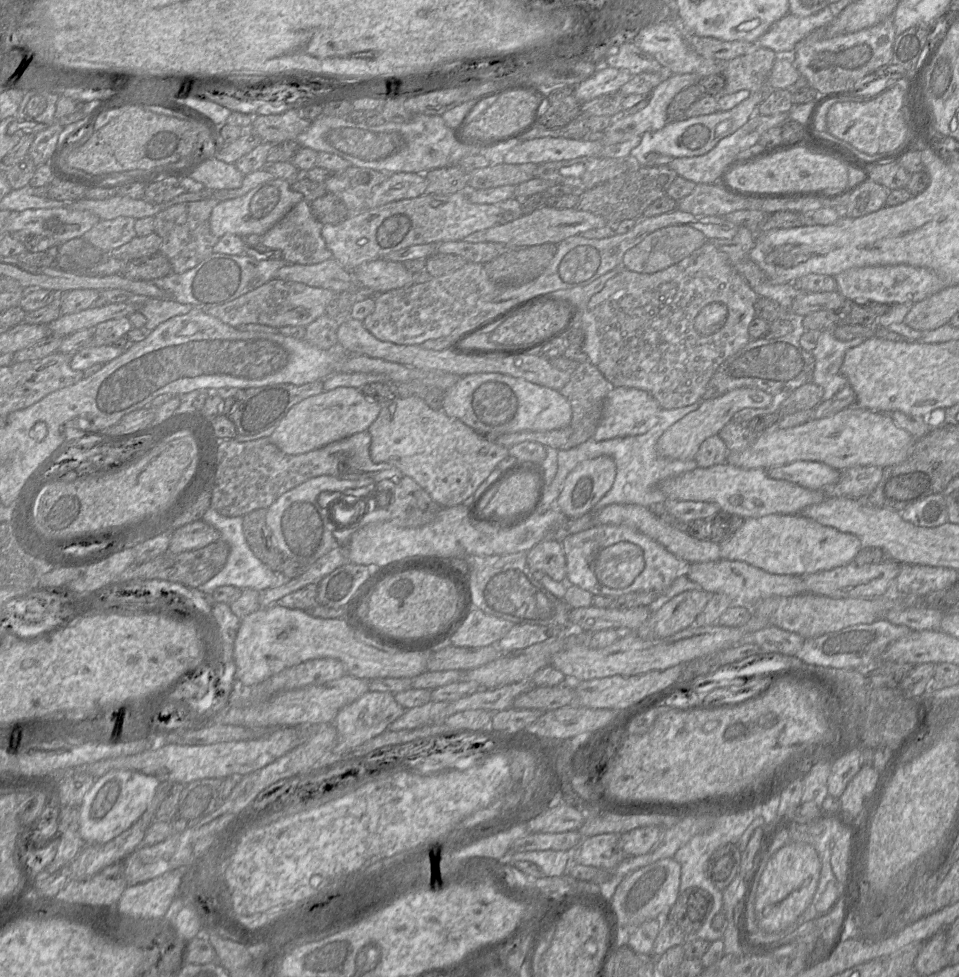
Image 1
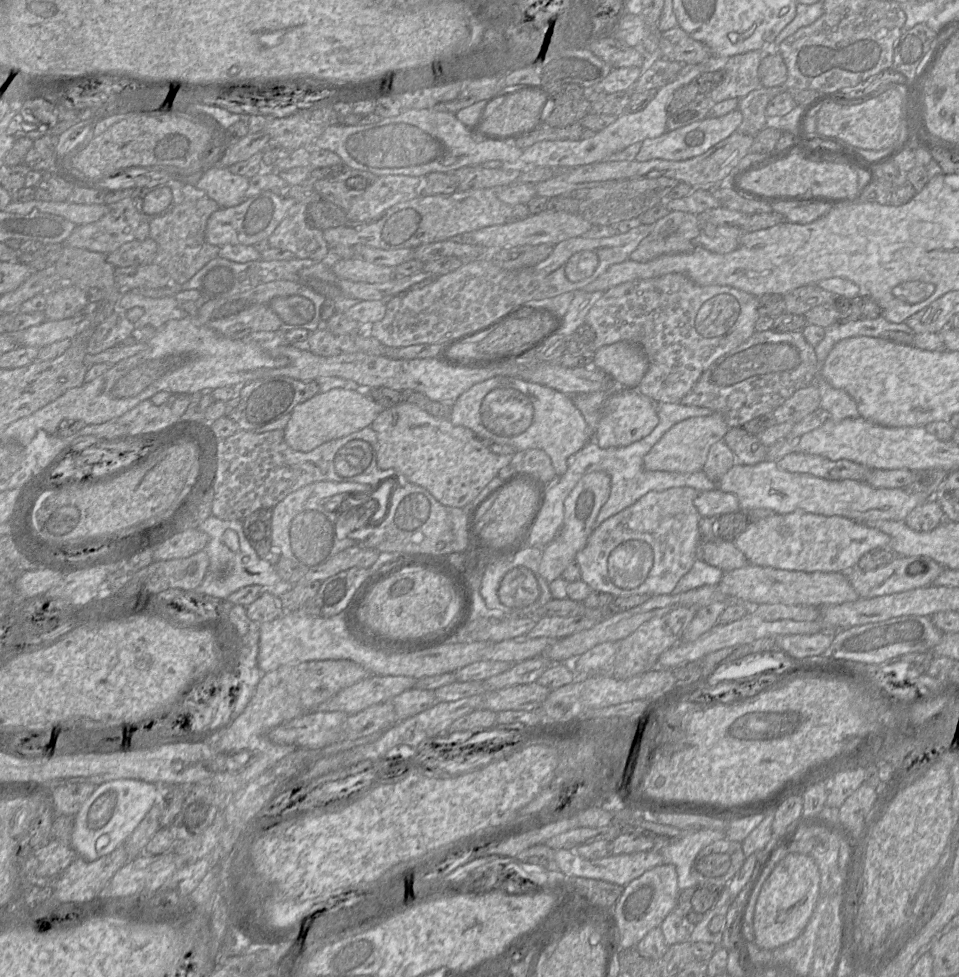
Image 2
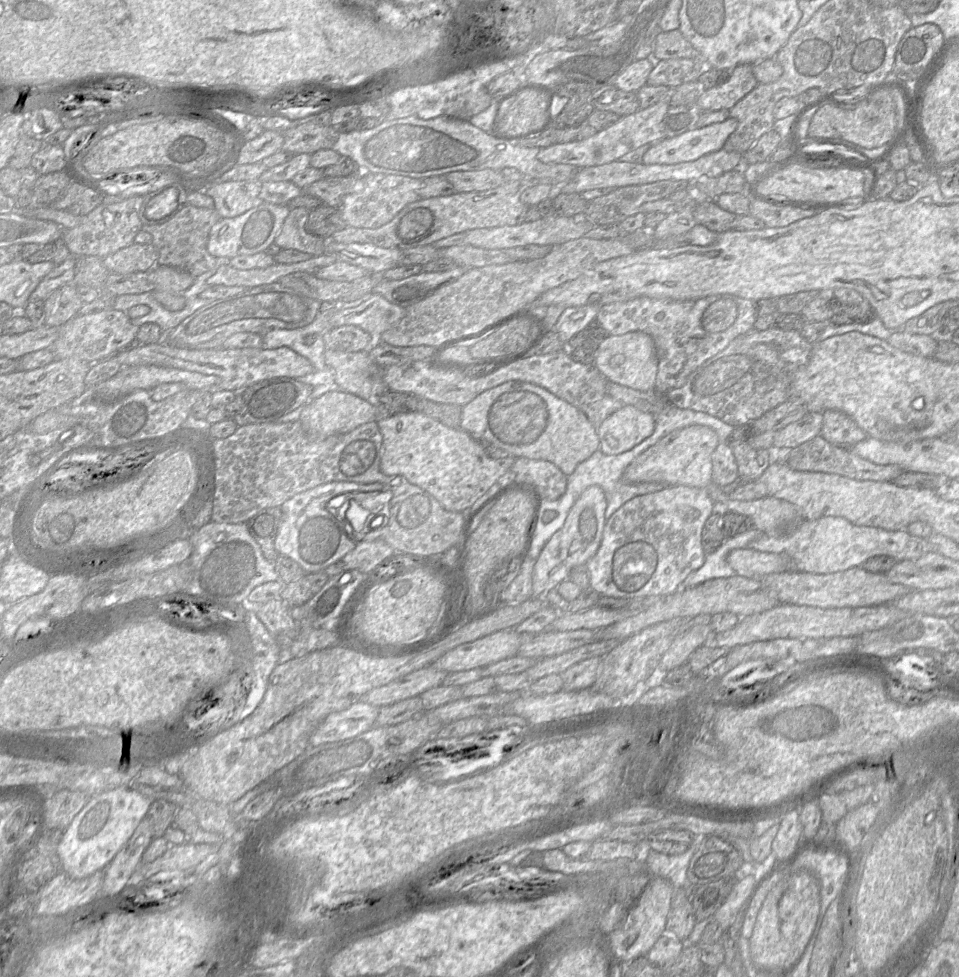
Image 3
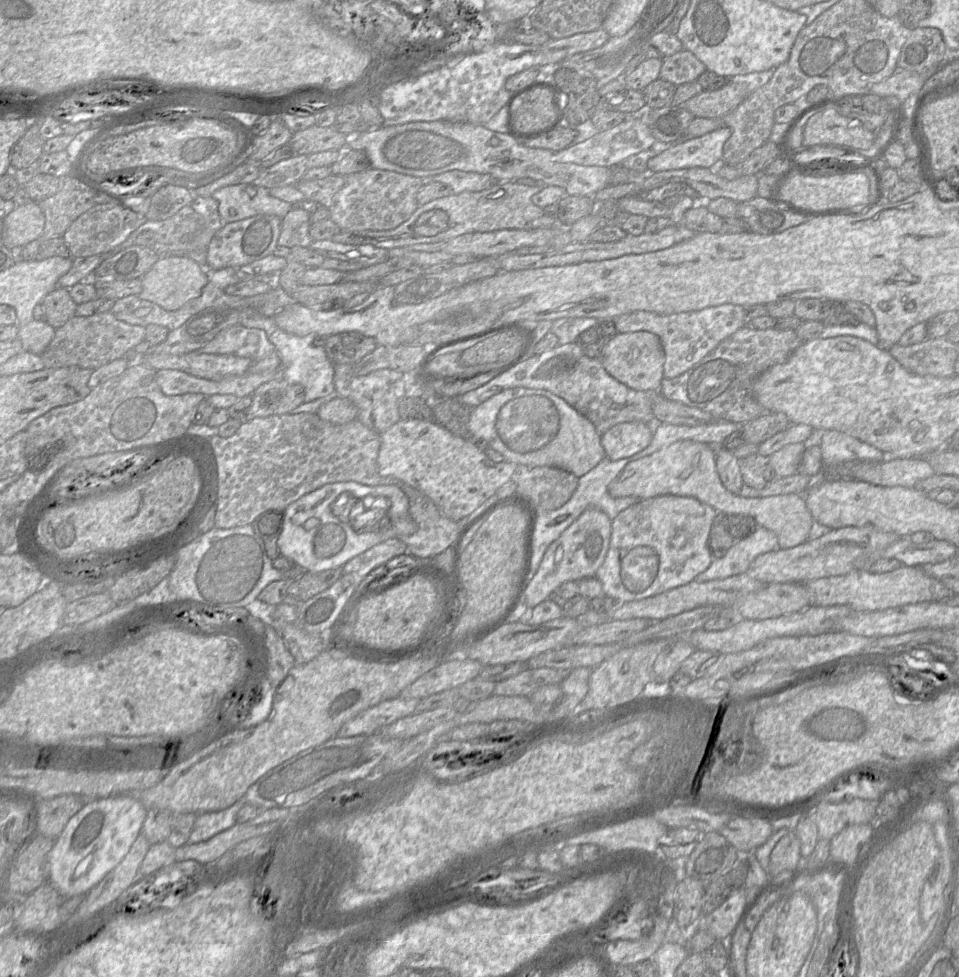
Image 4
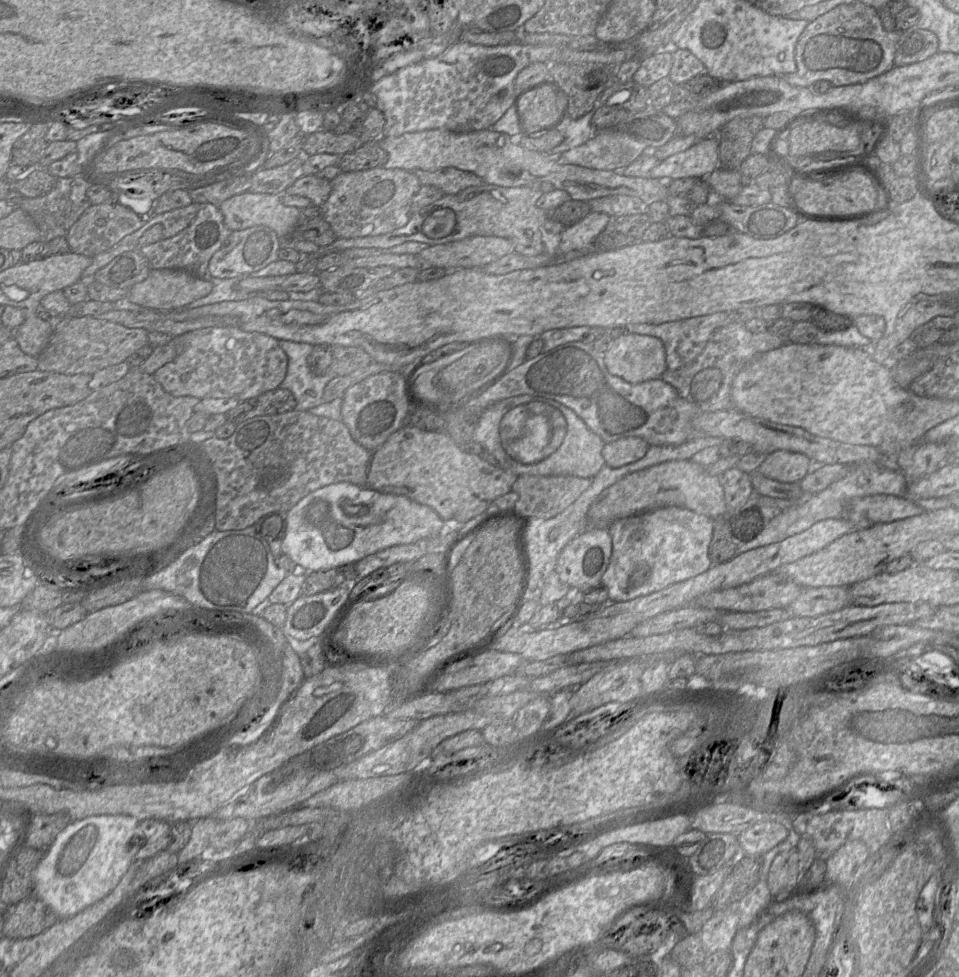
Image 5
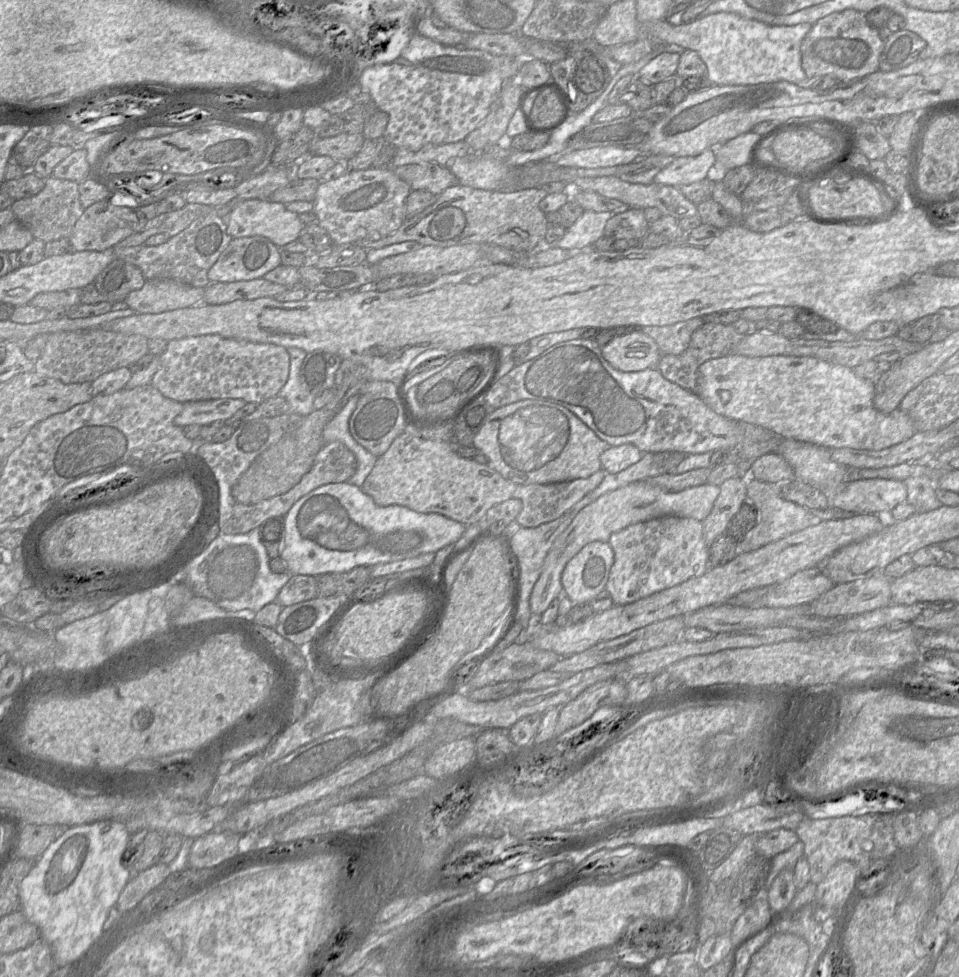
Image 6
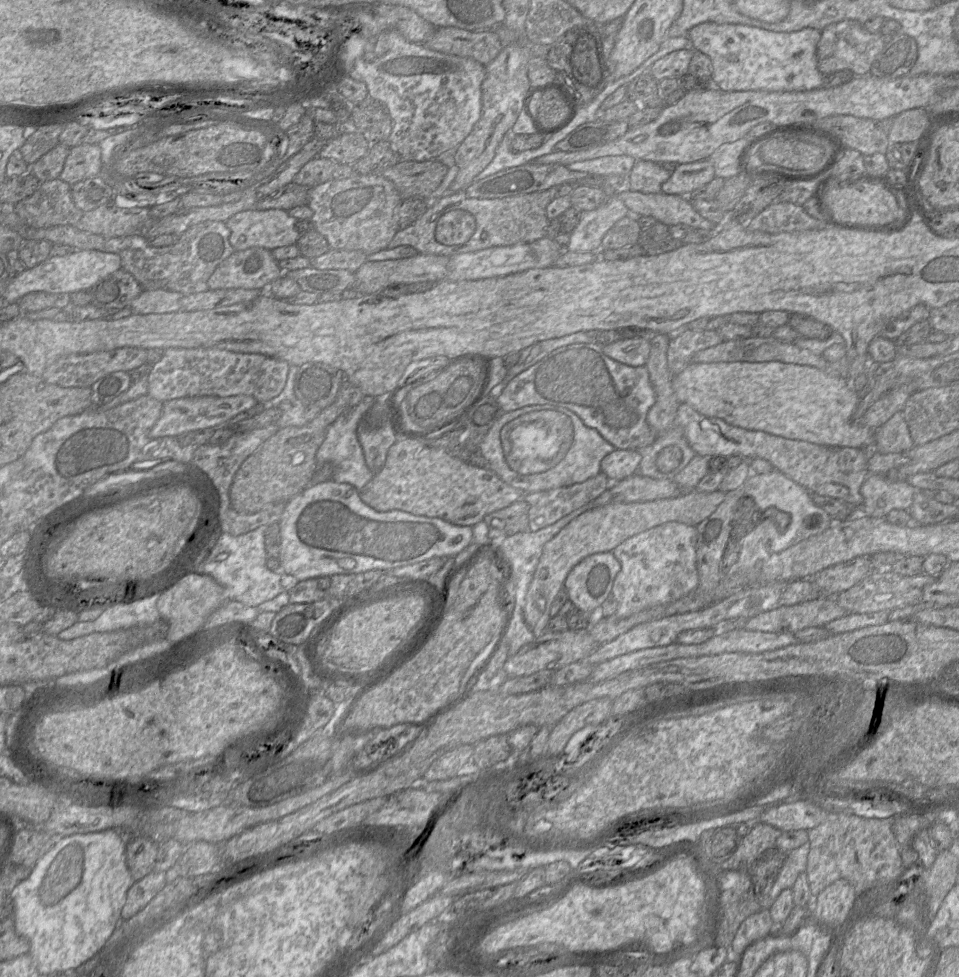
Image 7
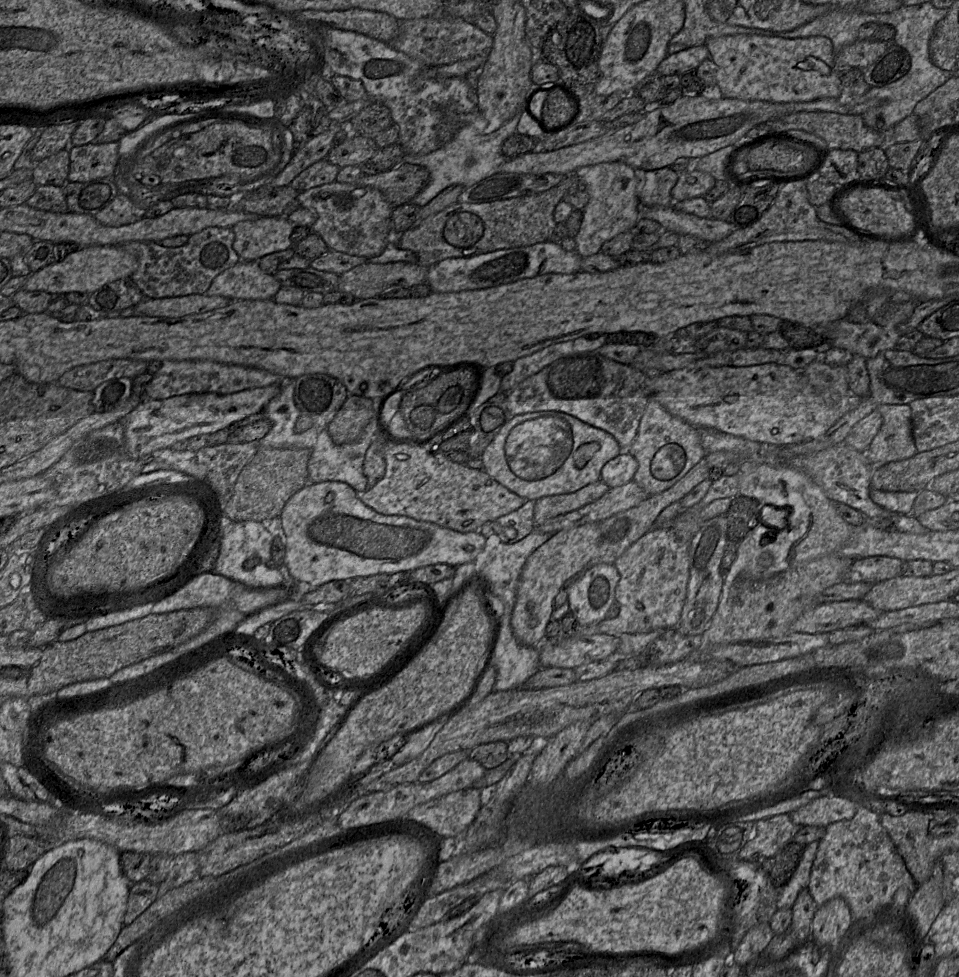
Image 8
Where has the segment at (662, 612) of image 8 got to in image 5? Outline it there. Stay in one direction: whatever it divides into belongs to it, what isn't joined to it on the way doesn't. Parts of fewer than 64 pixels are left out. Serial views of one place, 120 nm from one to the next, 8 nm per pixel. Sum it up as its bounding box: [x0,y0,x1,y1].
[601,506,713,601]

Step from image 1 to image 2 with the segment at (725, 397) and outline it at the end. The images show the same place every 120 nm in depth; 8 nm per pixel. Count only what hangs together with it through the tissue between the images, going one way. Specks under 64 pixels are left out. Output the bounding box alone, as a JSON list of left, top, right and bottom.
[643,412,729,473]

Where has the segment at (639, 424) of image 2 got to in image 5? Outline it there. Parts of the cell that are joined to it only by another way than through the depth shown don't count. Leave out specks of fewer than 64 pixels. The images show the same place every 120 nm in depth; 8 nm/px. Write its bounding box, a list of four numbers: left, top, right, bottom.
[602,437,649,468]

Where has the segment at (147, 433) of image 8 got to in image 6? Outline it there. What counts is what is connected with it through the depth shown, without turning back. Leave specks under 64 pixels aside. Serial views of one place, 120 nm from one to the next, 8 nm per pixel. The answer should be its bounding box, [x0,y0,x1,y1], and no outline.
[174,398,245,427]

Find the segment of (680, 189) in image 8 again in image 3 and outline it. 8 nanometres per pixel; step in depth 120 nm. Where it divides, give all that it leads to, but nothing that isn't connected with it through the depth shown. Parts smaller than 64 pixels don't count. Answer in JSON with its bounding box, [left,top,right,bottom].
[643,117,738,164]

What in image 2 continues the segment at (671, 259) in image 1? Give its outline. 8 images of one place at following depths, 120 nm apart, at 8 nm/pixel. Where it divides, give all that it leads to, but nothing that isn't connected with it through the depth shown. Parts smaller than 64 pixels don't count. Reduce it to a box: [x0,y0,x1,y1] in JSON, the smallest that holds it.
[629,211,700,262]

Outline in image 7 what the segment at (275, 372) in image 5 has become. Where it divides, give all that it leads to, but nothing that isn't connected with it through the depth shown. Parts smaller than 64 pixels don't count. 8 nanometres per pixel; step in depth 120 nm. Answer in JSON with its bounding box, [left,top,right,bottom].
[148,348,290,403]

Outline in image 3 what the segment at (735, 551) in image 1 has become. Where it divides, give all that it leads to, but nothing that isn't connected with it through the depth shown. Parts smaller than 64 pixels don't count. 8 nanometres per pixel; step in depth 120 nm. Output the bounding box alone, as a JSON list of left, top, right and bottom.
[747,516,932,574]

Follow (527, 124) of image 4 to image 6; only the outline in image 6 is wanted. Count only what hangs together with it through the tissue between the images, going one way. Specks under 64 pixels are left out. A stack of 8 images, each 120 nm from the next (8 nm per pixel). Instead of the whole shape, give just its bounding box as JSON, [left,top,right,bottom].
[524,88,565,127]

